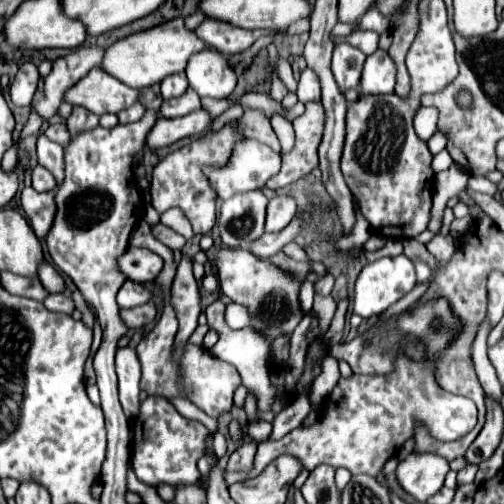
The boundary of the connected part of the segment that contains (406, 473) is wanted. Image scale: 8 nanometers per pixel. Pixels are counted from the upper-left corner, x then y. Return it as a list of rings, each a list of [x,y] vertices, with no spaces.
[[[410,454],[396,468],[398,484],[416,502],[426,502],[444,486],[448,460],[436,454]]]

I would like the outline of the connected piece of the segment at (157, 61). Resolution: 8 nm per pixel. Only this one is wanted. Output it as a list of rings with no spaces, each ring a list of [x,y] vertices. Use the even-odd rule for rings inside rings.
[[[176,18],[162,26],[150,28],[146,32],[132,34],[126,40],[118,40],[104,52],[102,66],[108,74],[116,76],[120,82],[124,82],[132,88],[146,88],[146,86],[154,86],[154,84],[162,82],[166,76],[184,72],[188,58],[200,50],[216,50],[216,48],[212,48],[204,40],[196,38],[196,34],[184,26],[184,20]]]

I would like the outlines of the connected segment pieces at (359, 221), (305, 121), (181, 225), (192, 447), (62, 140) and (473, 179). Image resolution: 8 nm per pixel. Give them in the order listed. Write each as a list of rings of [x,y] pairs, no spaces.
[[[352,196],[352,201],[356,216],[356,223],[350,235],[341,237],[338,240],[337,247],[342,250],[347,250],[354,246],[363,245],[372,235],[372,230],[369,229],[371,227],[368,221],[361,215],[357,200],[354,196]]]
[[[308,102],[306,112],[292,122],[296,132],[294,148],[286,154],[282,154],[282,168],[278,174],[274,174],[266,188],[278,190],[282,186],[288,186],[302,176],[306,176],[312,168],[318,166],[318,144],[324,130],[324,110],[322,104]]]
[[[174,208],[174,210],[166,210],[166,212],[160,216],[160,222],[166,224],[166,226],[170,226],[172,230],[176,230],[178,234],[182,234],[186,240],[190,240],[190,238],[194,236],[188,218],[184,218],[184,212],[178,210],[178,208]]]
[[[148,396],[142,402],[140,416],[134,420],[134,448],[132,448],[132,468],[144,484],[158,486],[160,482],[196,484],[200,482],[200,470],[196,466],[198,458],[204,454],[204,438],[208,430],[194,420],[184,418],[176,408],[162,396]]]
[[[56,122],[56,124],[50,124],[44,132],[50,140],[66,146],[66,142],[70,140],[70,134],[68,134],[68,128],[66,128],[66,122]]]
[[[470,176],[468,188],[472,188],[474,192],[490,194],[490,196],[494,196],[494,192],[496,192],[496,184],[490,182],[490,180],[486,180],[486,178],[482,178],[482,176]]]

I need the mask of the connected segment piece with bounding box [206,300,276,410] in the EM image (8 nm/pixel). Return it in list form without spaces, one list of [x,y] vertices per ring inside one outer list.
[[[220,300],[206,308],[208,326],[214,328],[220,336],[220,340],[214,346],[214,356],[232,364],[238,370],[238,374],[242,376],[242,384],[248,388],[248,392],[254,392],[258,396],[258,410],[270,410],[276,392],[270,382],[270,342],[258,330],[248,328],[248,332],[234,332],[232,328],[228,328],[228,324],[224,324],[224,308],[226,306]]]

